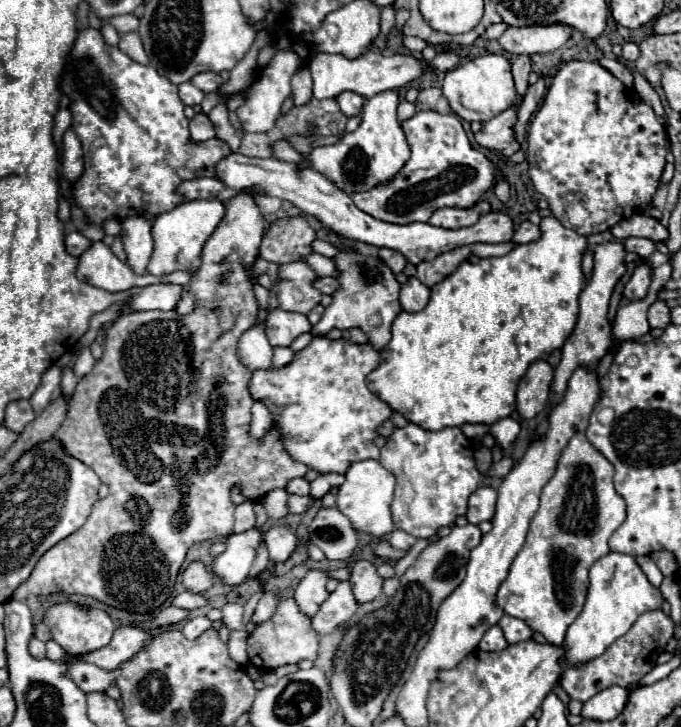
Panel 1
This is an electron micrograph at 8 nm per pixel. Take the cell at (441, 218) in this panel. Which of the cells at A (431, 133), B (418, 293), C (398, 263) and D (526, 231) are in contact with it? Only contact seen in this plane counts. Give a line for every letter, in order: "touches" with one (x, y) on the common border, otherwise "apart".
A: touches (454, 207)
B: apart
C: apart
D: apart

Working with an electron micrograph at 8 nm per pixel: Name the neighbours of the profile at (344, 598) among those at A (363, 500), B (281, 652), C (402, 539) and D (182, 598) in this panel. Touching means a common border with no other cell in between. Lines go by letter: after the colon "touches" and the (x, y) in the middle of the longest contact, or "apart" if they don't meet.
A: apart
B: touches (312, 630)
C: apart
D: apart

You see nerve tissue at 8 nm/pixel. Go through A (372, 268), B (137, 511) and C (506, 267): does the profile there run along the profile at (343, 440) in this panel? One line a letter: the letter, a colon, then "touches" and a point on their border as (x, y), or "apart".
A: touches (373, 347)
B: touches (285, 449)
C: touches (371, 390)

